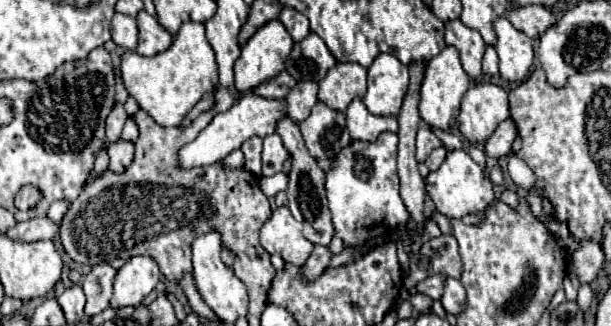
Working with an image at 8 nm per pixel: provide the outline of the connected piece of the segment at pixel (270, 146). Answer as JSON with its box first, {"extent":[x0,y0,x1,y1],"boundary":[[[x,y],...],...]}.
{"extent":[260,134,288,176],"boundary":[[[278,134],[266,136],[264,138],[264,150],[262,150],[262,174],[260,176],[278,174],[286,160],[288,160],[288,152],[282,144],[282,138],[278,138]]]}

